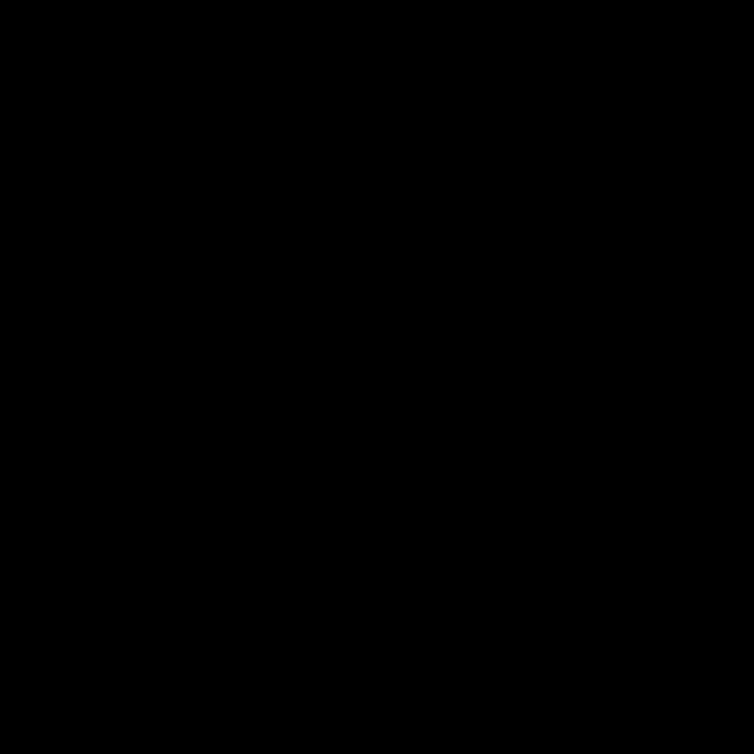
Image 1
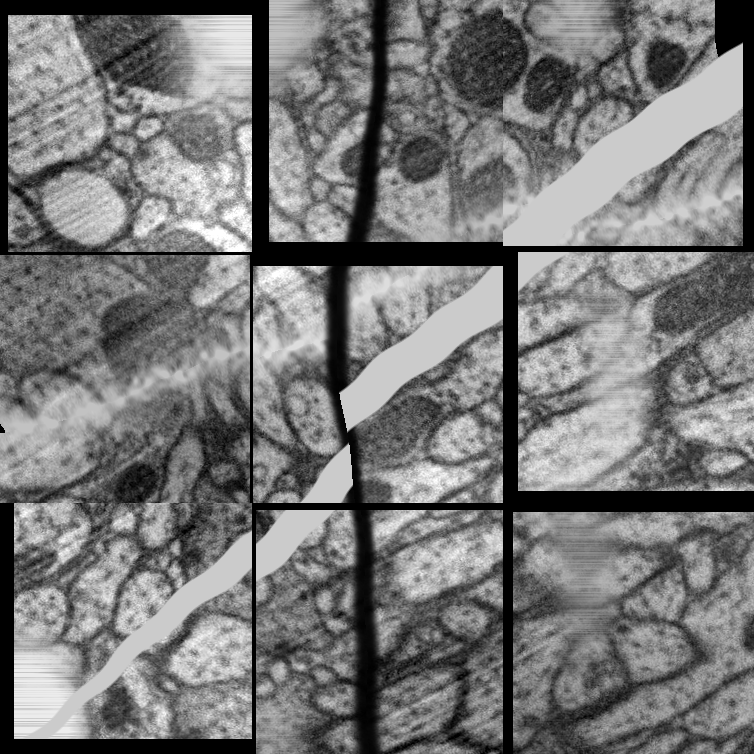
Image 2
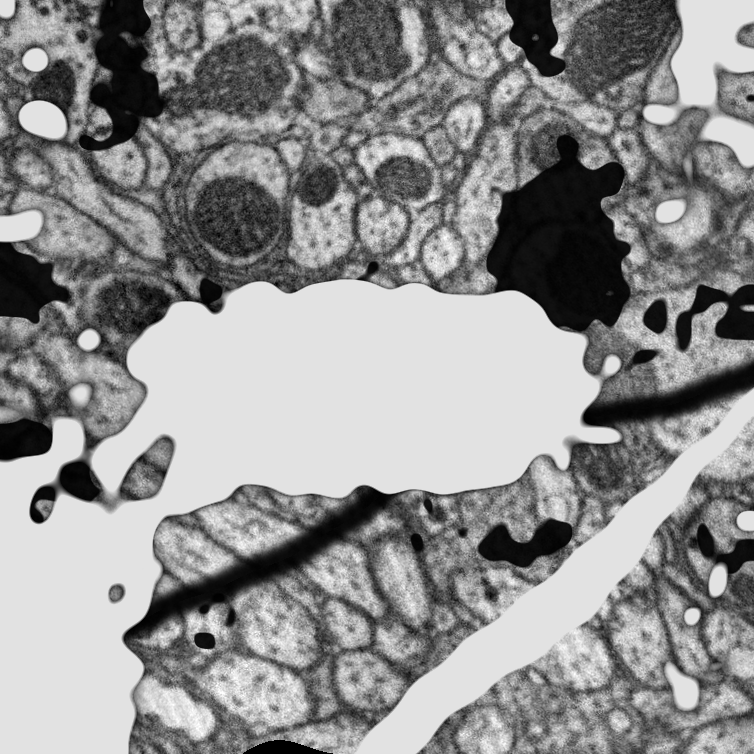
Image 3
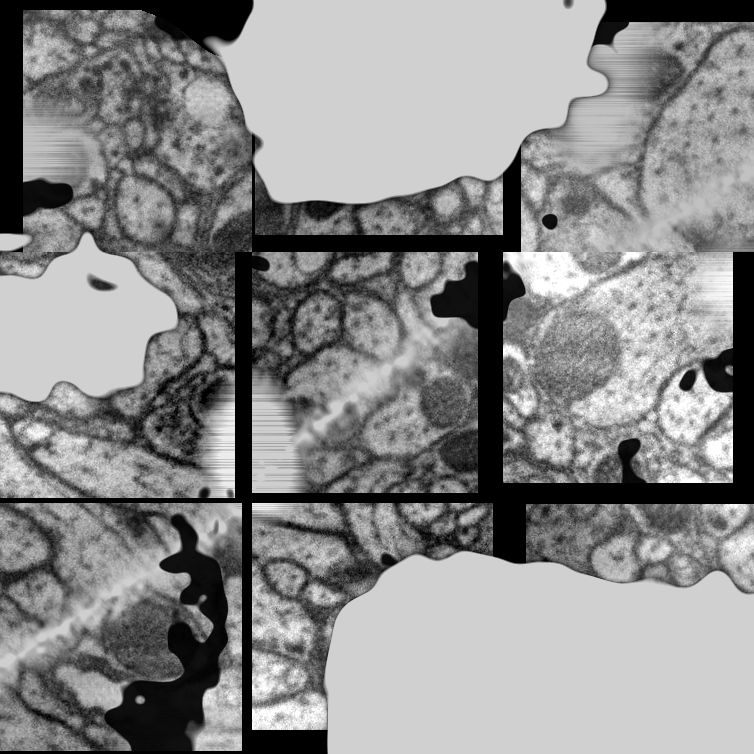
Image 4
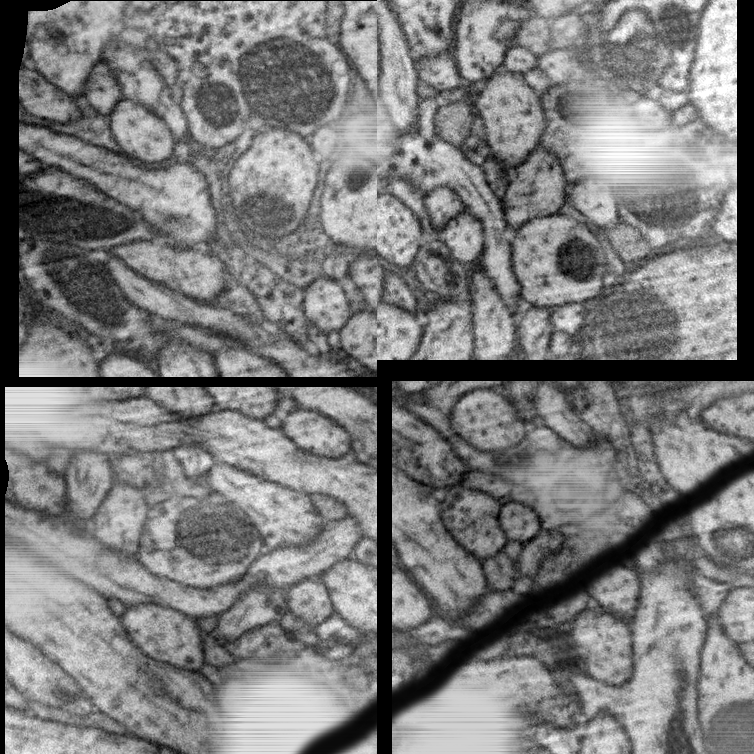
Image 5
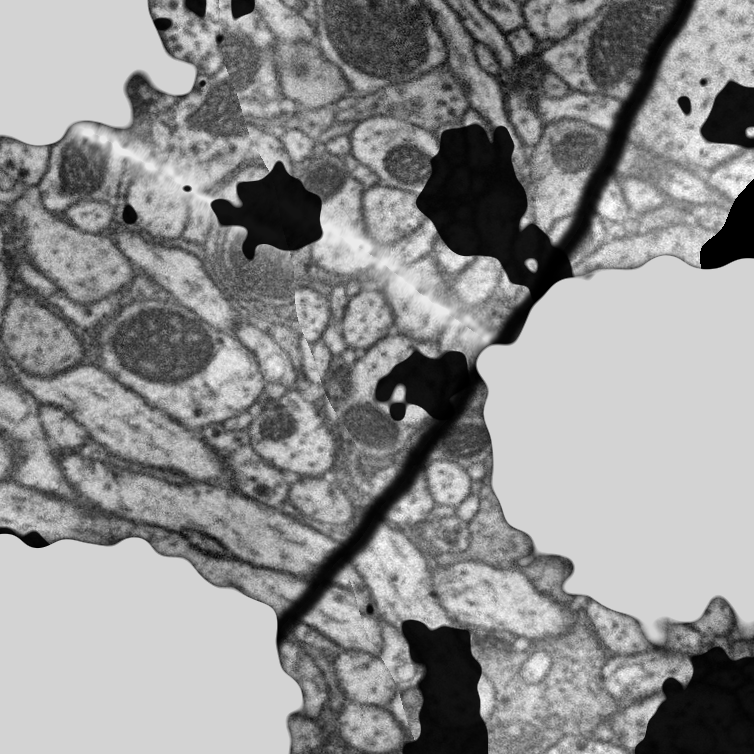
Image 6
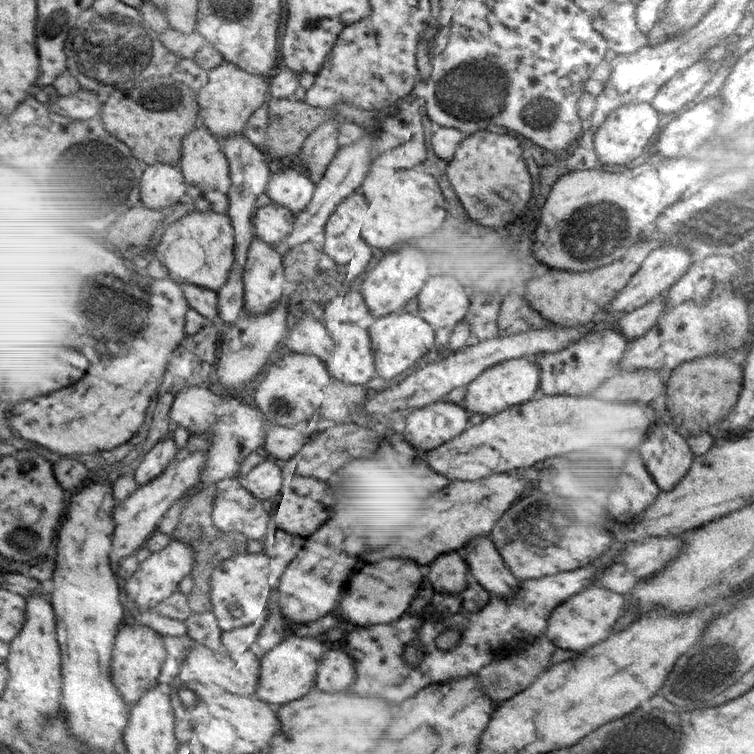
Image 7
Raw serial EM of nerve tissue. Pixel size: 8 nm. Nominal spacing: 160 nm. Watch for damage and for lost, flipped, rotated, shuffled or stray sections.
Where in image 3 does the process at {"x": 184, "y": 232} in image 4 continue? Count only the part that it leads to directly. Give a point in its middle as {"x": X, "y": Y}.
{"x": 160, "y": 169}

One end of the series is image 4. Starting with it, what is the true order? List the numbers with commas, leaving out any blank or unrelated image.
4, 6, 3, 2, 5, 7

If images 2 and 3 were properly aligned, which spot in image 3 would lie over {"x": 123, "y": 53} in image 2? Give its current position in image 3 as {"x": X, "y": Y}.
{"x": 637, "y": 42}

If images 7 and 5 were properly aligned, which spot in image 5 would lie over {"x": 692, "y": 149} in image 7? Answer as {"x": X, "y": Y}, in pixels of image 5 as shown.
{"x": 77, "y": 139}

